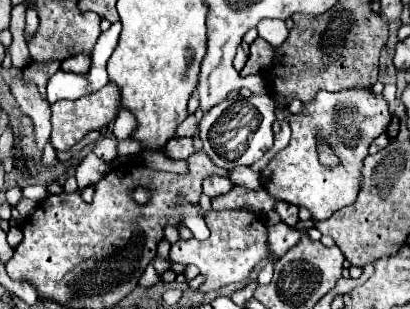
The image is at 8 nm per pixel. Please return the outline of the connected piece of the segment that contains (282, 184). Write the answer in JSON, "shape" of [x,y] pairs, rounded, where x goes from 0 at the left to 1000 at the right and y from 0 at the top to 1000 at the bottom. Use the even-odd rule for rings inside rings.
{"shape":[[[841,288],[841,294],[778,294],[763,327],[739,333],[734,366],[710,372],[710,456],[695,482],[685,482],[637,553],[637,592],[641,605],[676,644],[695,657],[715,657],[724,670],[749,670],[768,709],[802,709],[817,683],[856,663],[871,644],[876,625],[876,573],[880,573],[880,528],[895,508],[895,482],[910,463],[915,443],[944,424],[944,405],[954,398],[954,359],[934,307],[915,307],[905,288]],[[773,443],[783,443],[827,508],[822,540],[793,540],[773,515]]]}

